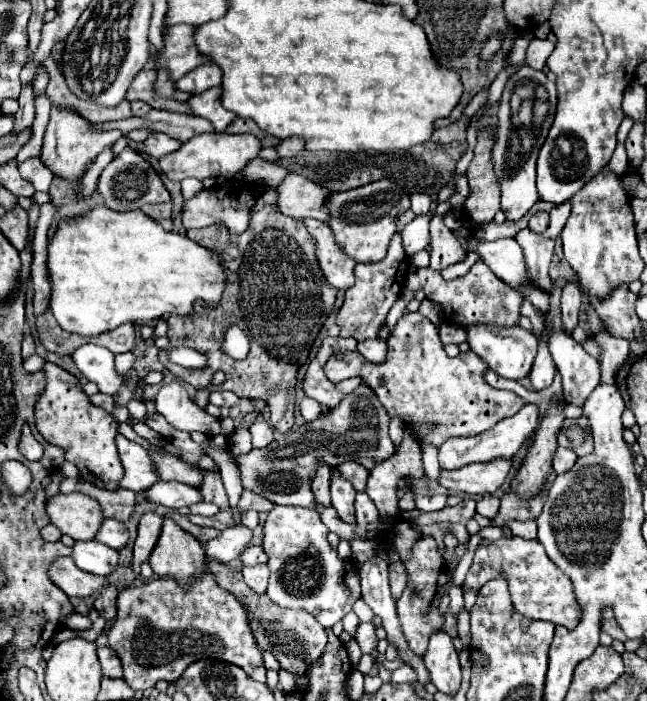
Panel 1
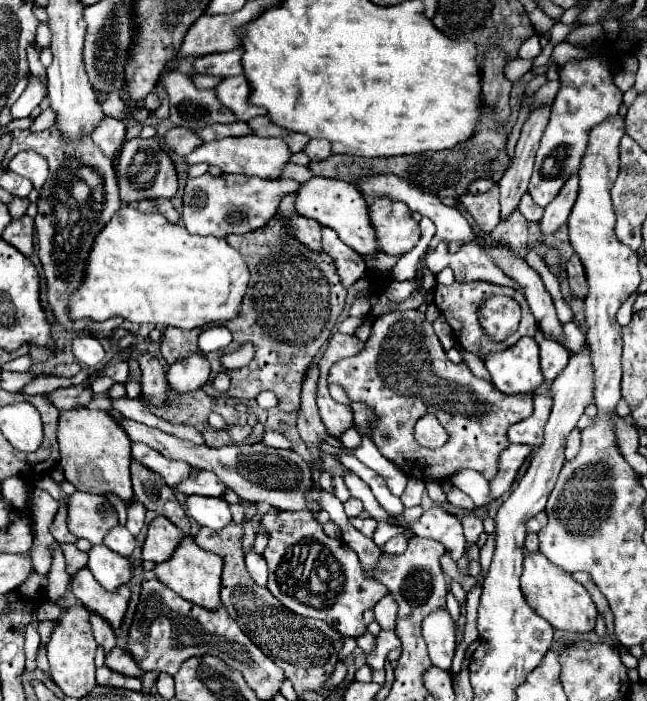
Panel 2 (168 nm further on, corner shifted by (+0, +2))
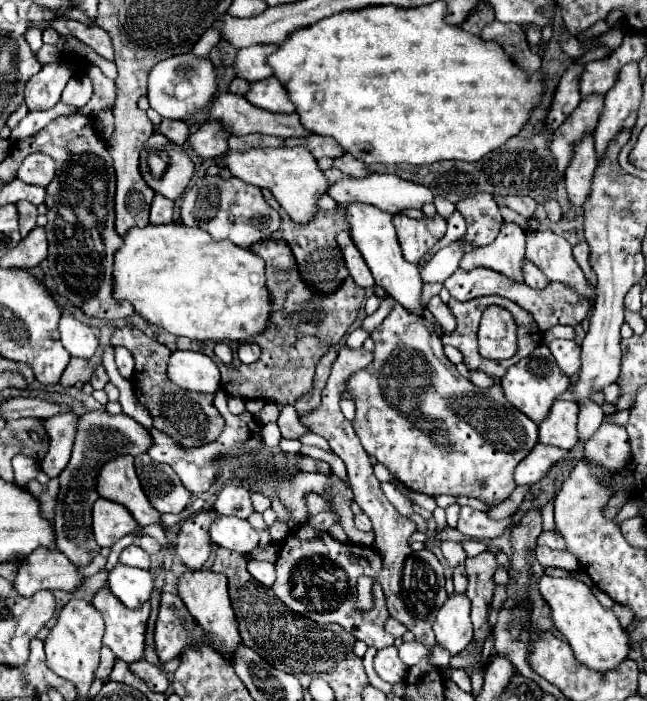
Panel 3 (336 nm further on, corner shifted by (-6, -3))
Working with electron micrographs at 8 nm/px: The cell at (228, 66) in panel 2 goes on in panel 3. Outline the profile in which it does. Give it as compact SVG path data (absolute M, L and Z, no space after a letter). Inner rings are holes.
M262 44L262 46L254 46L254 48L242 48L236 56L236 66L234 66L236 76L244 78L248 82L270 78L272 68L266 64L266 58L276 50L278 50L276 44Z

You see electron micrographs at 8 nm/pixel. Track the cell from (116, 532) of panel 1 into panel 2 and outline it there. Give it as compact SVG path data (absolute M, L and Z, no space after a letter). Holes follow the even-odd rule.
M116 525L112 527L112 531L108 531L108 535L104 537L104 545L110 547L112 551L116 551L122 557L130 557L130 553L136 547L136 541L132 537L132 533L124 527L124 525Z

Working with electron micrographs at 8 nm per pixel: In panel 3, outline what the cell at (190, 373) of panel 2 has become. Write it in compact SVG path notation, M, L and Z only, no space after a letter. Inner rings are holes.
M172 350L166 368L168 378L186 390L216 392L220 386L220 370L216 362L200 352Z

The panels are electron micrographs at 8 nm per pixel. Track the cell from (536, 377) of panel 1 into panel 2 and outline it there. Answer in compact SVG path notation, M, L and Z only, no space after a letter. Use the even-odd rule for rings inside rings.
M536 331L534 339L540 345L540 369L544 379L552 381L568 365L568 351L554 339L548 339L542 331Z

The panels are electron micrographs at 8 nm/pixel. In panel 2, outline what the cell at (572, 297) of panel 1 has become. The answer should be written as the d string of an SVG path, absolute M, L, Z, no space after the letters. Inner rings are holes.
M576 255L570 257L566 271L568 271L568 287L570 287L572 297L584 299L586 293L588 293L588 283L586 283L586 277L584 277L584 267L582 267L582 263Z

